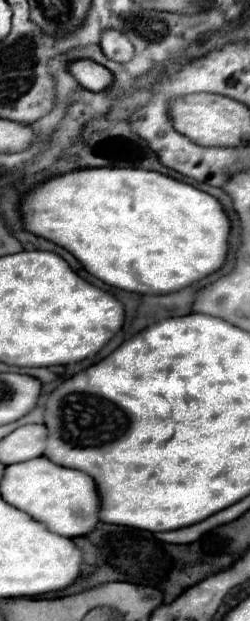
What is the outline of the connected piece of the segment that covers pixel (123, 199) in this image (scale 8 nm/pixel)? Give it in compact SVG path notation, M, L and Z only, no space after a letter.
M79 169L49 179L23 199L25 227L67 251L107 285L141 293L181 291L227 261L231 221L223 205L189 183L145 169Z

